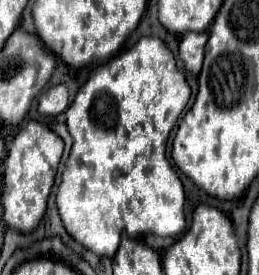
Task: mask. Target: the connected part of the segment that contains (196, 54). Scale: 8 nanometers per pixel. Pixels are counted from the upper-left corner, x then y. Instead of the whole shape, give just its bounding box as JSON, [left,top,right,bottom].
[179,33,209,75]

